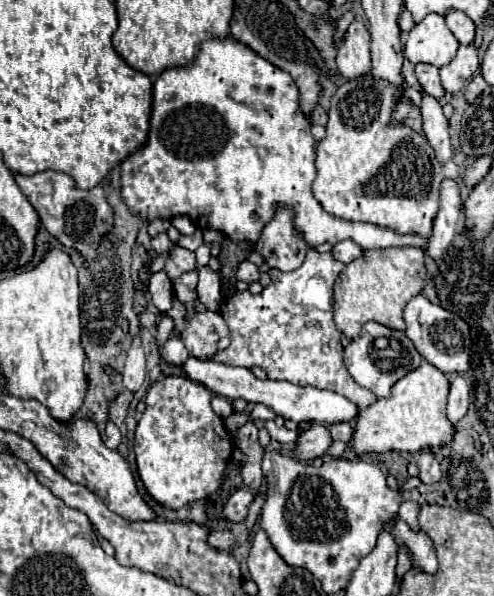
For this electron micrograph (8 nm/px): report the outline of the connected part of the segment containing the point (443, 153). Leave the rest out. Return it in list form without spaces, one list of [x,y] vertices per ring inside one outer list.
[[[423,91],[423,103],[419,107],[423,113],[423,131],[425,131],[429,145],[435,151],[435,157],[439,157],[439,161],[443,161],[443,163],[451,161],[453,149],[449,143],[449,129],[447,129],[449,123],[443,115],[439,101]]]

